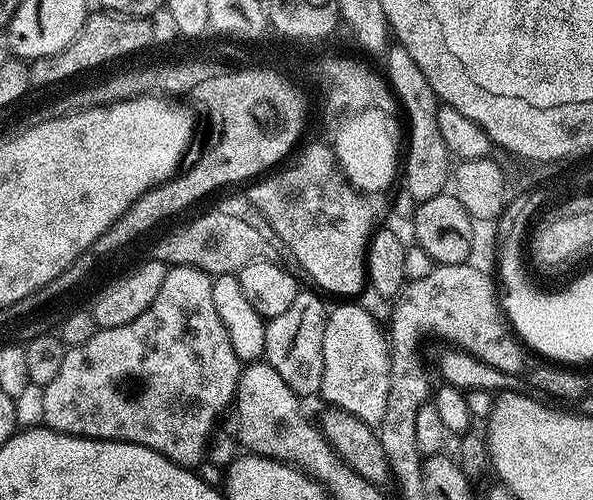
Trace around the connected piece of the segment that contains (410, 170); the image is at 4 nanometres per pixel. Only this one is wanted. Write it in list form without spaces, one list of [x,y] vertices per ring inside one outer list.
[[[392,45],[386,51],[386,58],[387,84],[394,91],[398,105],[405,115],[405,161],[401,166],[401,180],[403,178],[404,184],[407,185],[406,193],[420,204],[444,193],[453,173],[453,159],[445,148],[445,139],[442,138],[437,124],[437,112],[441,103],[436,98],[429,80],[425,80],[425,72],[417,68],[417,60],[413,60],[413,56],[409,56],[409,52],[405,52],[403,46]]]

